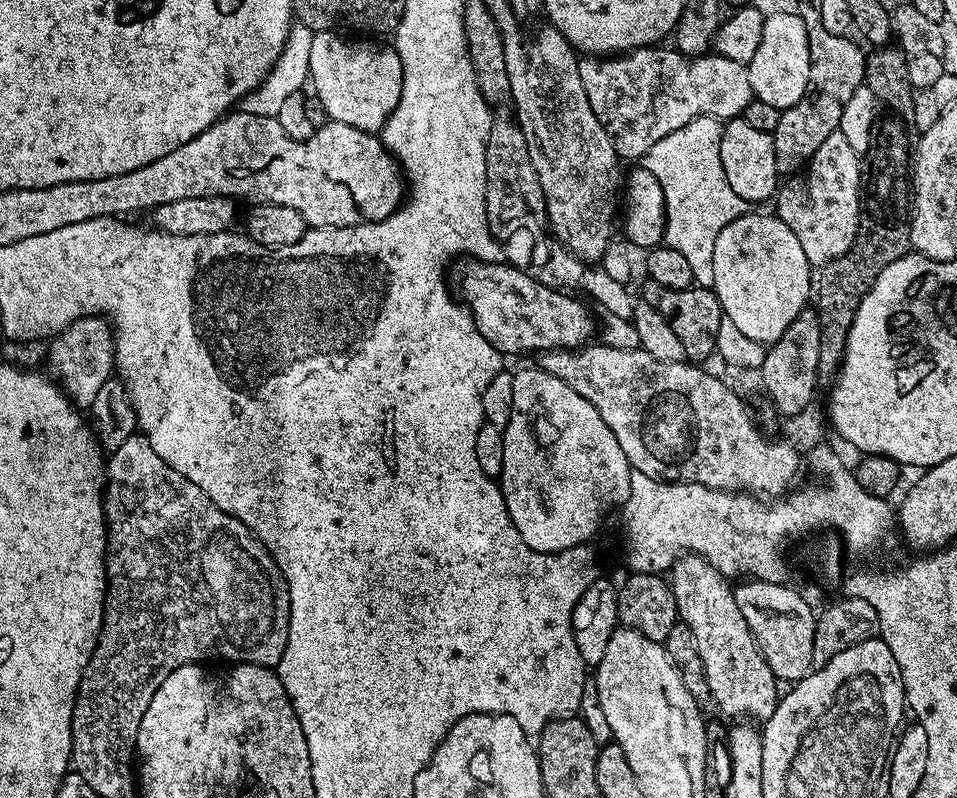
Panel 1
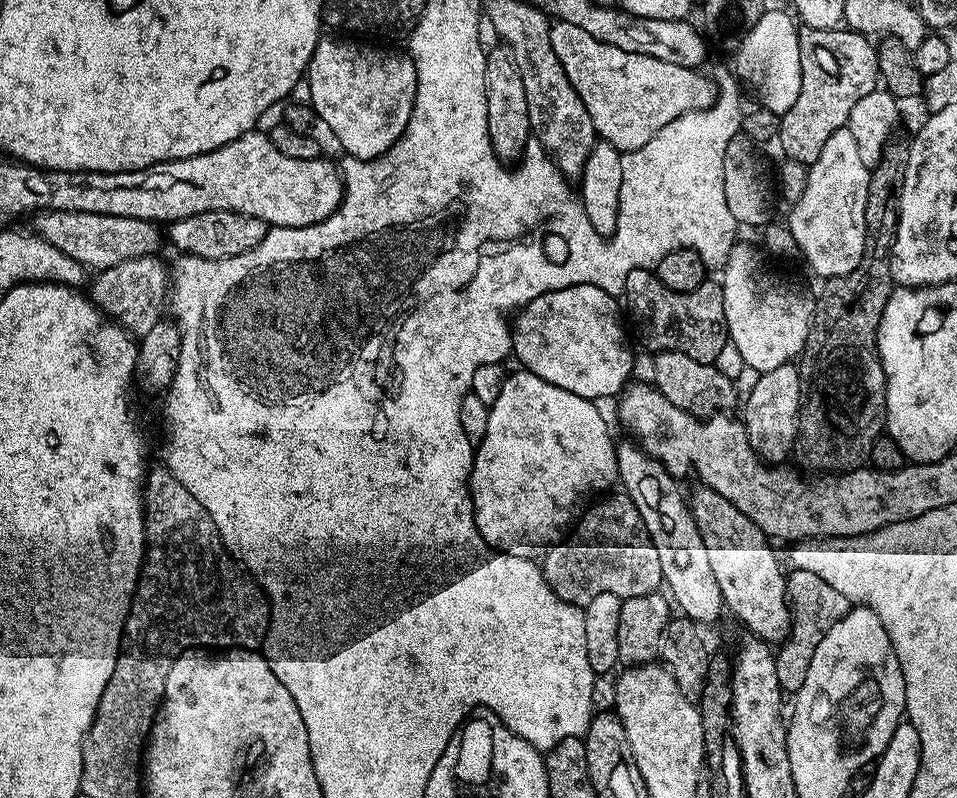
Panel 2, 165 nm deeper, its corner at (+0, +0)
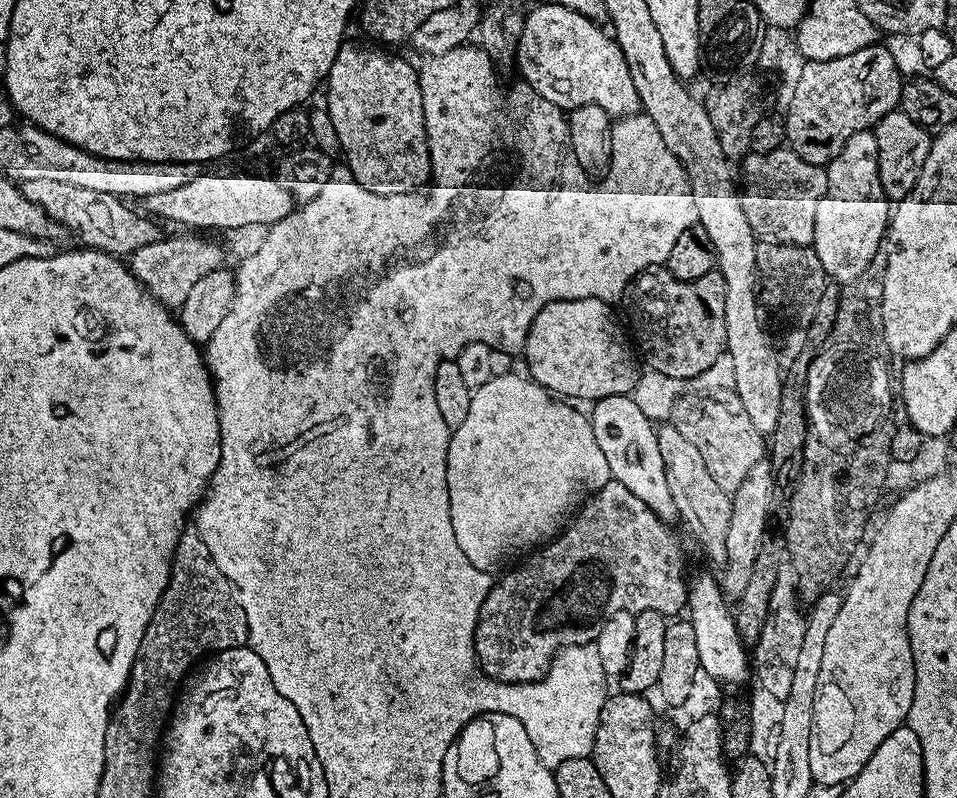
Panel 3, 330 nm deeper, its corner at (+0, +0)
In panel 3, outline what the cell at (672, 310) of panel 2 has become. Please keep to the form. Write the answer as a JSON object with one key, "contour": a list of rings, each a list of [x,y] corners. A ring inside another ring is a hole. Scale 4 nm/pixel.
{"contour":[[[667,267],[645,268],[628,283],[623,304],[632,336],[651,371],[692,382],[725,355],[726,278],[719,270],[682,282],[669,274]]]}

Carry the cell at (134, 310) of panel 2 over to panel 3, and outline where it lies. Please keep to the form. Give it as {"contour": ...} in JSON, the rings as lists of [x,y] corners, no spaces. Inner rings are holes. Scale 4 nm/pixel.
{"contour":[[[184,234],[188,236],[168,236],[142,246],[142,250],[134,250],[130,257],[130,267],[138,282],[142,282],[150,290],[150,294],[159,304],[169,310],[179,310],[182,302],[190,295],[198,278],[206,278],[214,270],[222,267],[226,260],[226,252],[219,244],[207,240],[204,234]]]}

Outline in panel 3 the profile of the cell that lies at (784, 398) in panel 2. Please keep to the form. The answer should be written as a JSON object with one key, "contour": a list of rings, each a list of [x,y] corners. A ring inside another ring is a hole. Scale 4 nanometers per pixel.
{"contour":[[[762,459],[752,467],[750,474],[746,474],[746,482],[742,482],[742,486],[731,493],[732,513],[730,530],[726,530],[726,558],[718,572],[720,589],[725,597],[740,597],[750,582],[754,558],[758,558],[758,546],[762,546],[762,534],[770,526],[768,515],[772,512],[772,492],[774,493],[772,466],[767,459]]]}

